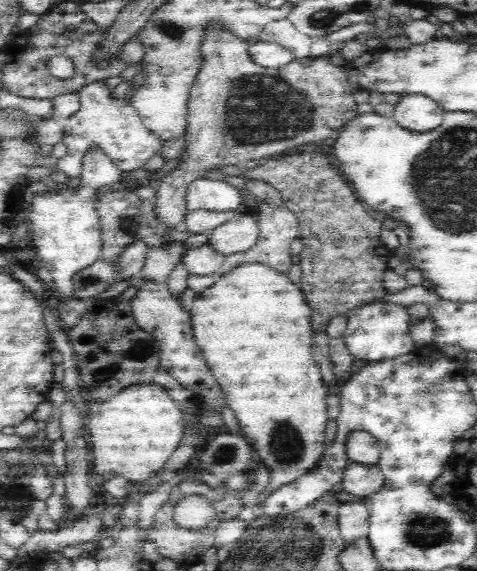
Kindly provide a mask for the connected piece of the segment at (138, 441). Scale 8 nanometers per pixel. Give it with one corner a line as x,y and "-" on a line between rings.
130,385
124,391
114,394
108,401
98,404
96,414
86,417
85,435
90,437
90,461
94,465
93,472
108,480
116,475
124,475
132,482
144,482
158,471
178,448
182,435
184,435
184,416
182,411
174,404
168,391
160,385

